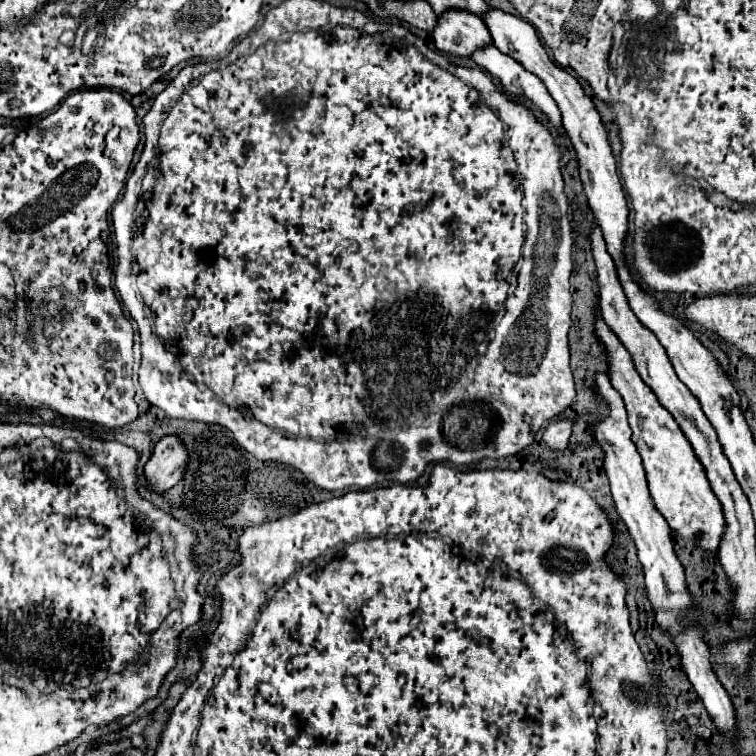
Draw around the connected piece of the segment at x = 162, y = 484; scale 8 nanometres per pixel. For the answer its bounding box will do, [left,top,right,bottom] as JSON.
[144,437,186,493]

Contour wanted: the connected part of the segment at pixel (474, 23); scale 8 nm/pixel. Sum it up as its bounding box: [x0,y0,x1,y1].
[432,11,494,59]

